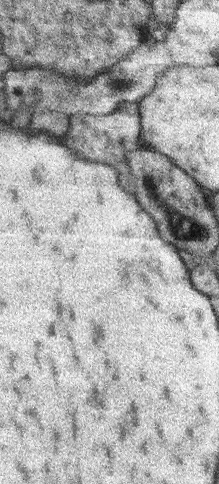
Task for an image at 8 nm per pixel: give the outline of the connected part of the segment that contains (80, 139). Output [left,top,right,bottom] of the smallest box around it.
[63,101,143,192]

